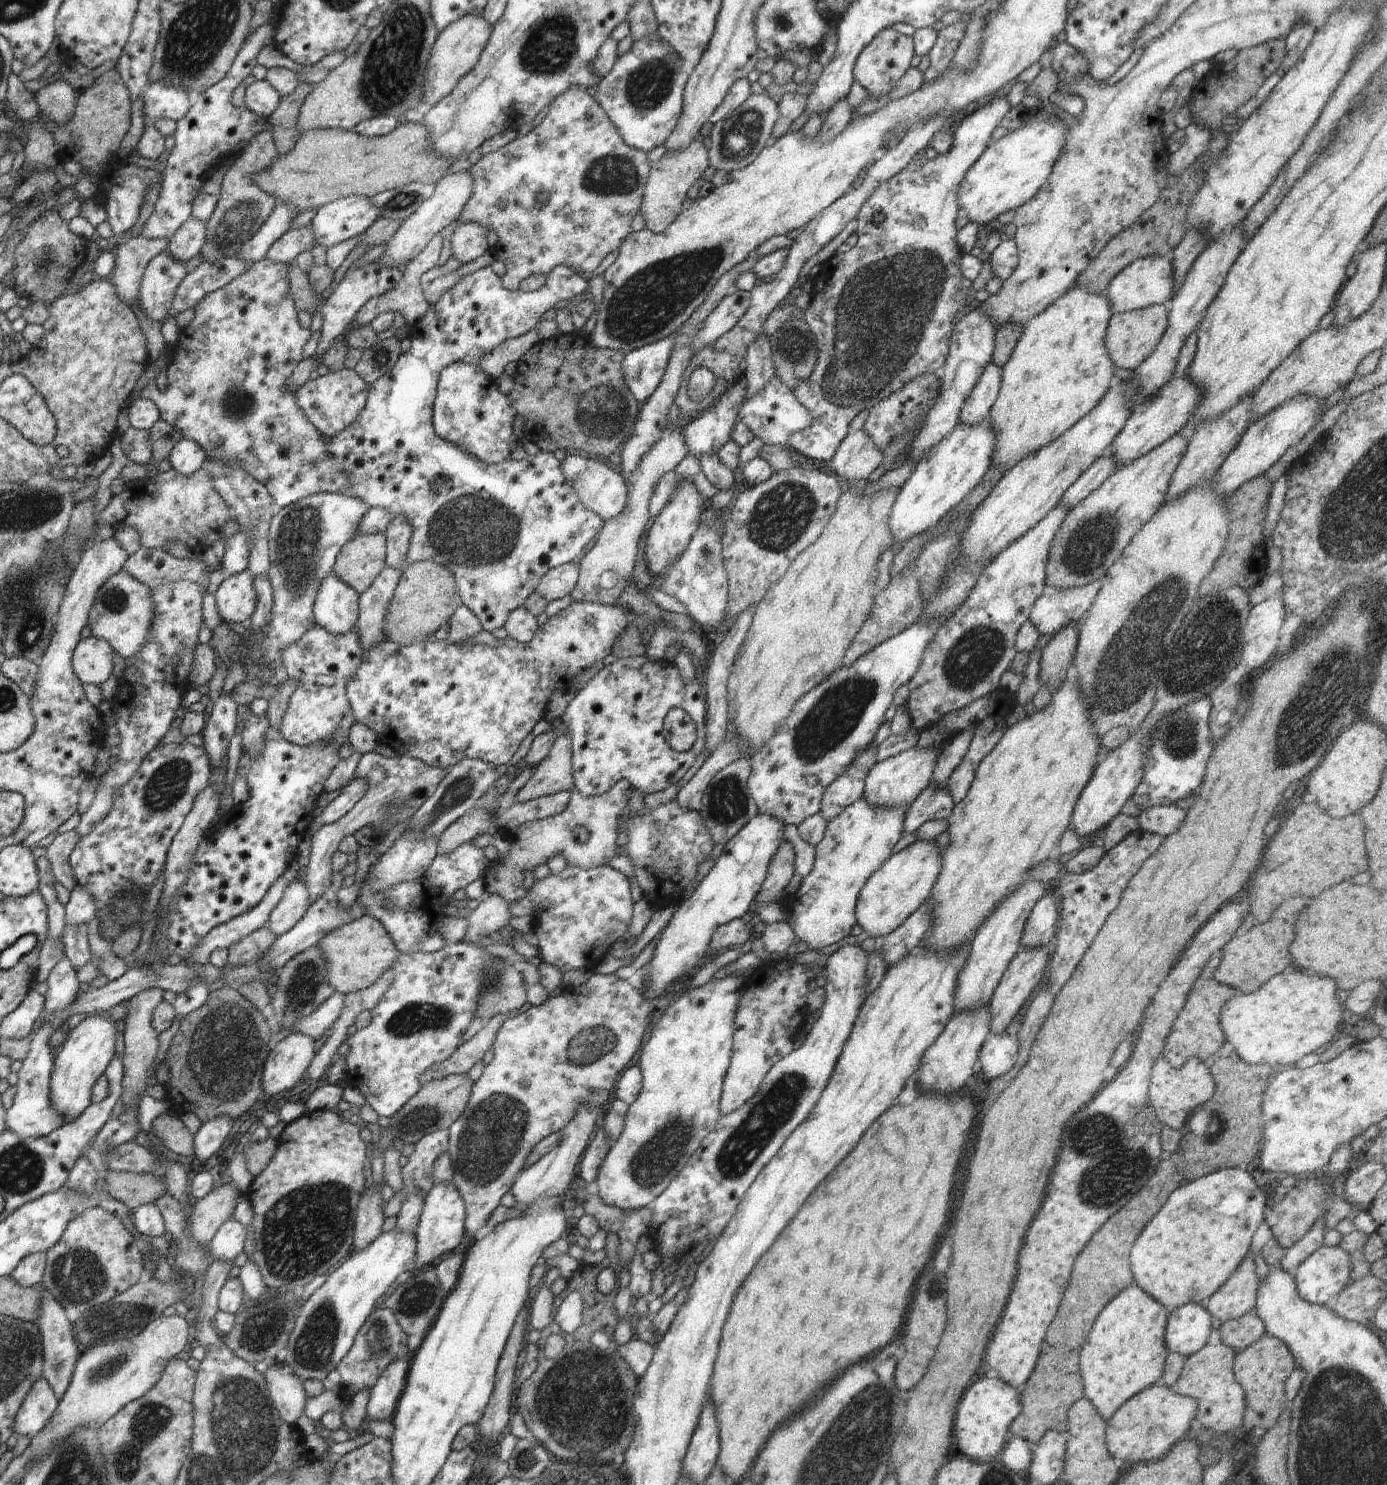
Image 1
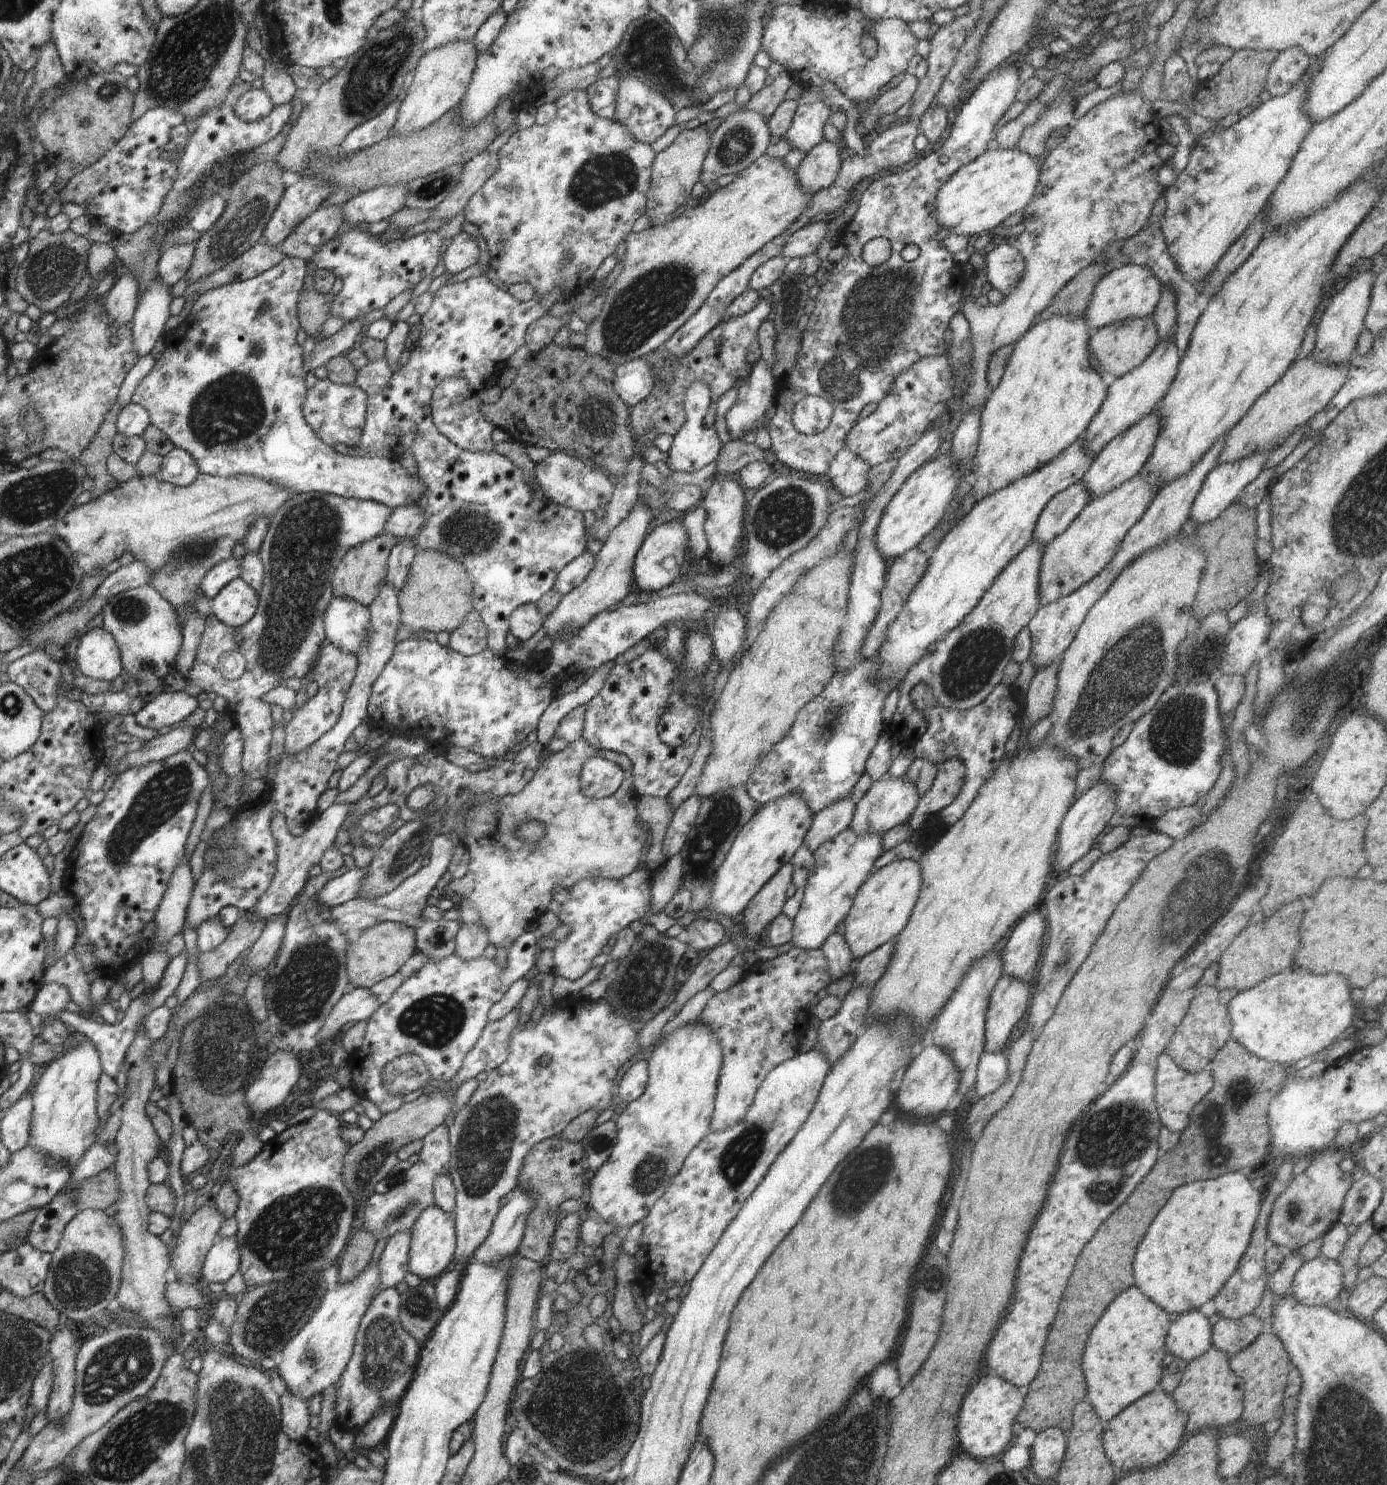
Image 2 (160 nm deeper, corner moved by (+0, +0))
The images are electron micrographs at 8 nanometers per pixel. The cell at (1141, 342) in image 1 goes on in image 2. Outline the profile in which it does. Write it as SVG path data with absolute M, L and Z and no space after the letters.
M1150 317L1126 319L1099 329L1090 334L1089 349L1100 366L1116 378L1140 366L1155 350L1159 336Z

